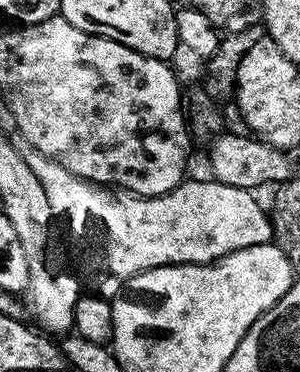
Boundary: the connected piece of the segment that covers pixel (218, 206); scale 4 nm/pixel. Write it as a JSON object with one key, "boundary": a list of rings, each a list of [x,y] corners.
{"boundary":[[[32,149],[26,150],[24,157],[35,177],[43,181],[51,209],[63,220],[68,238],[77,242],[85,271],[97,282],[96,290],[101,293],[116,292],[117,283],[124,284],[152,267],[168,267],[170,263],[214,263],[239,249],[263,245],[273,239],[273,225],[266,208],[264,211],[253,196],[256,194],[244,187],[223,185],[209,177],[190,178],[166,195],[146,197],[109,185],[89,183],[51,161],[51,157],[43,157],[43,153]]]}

